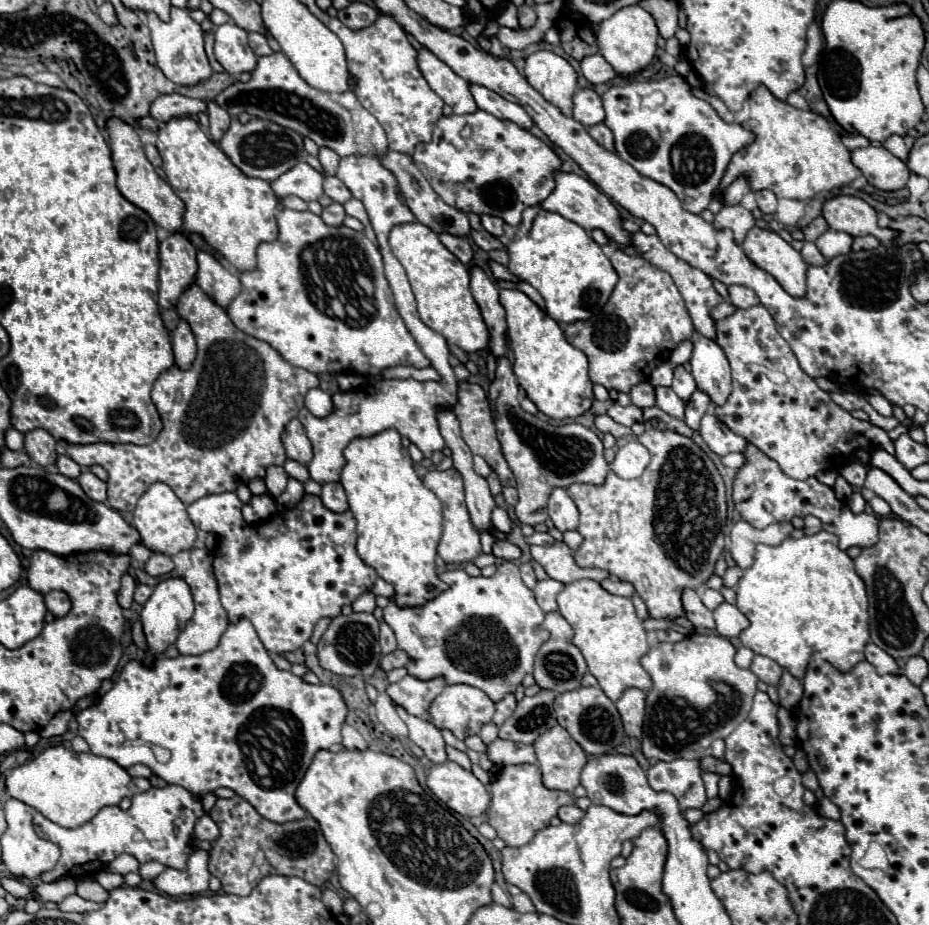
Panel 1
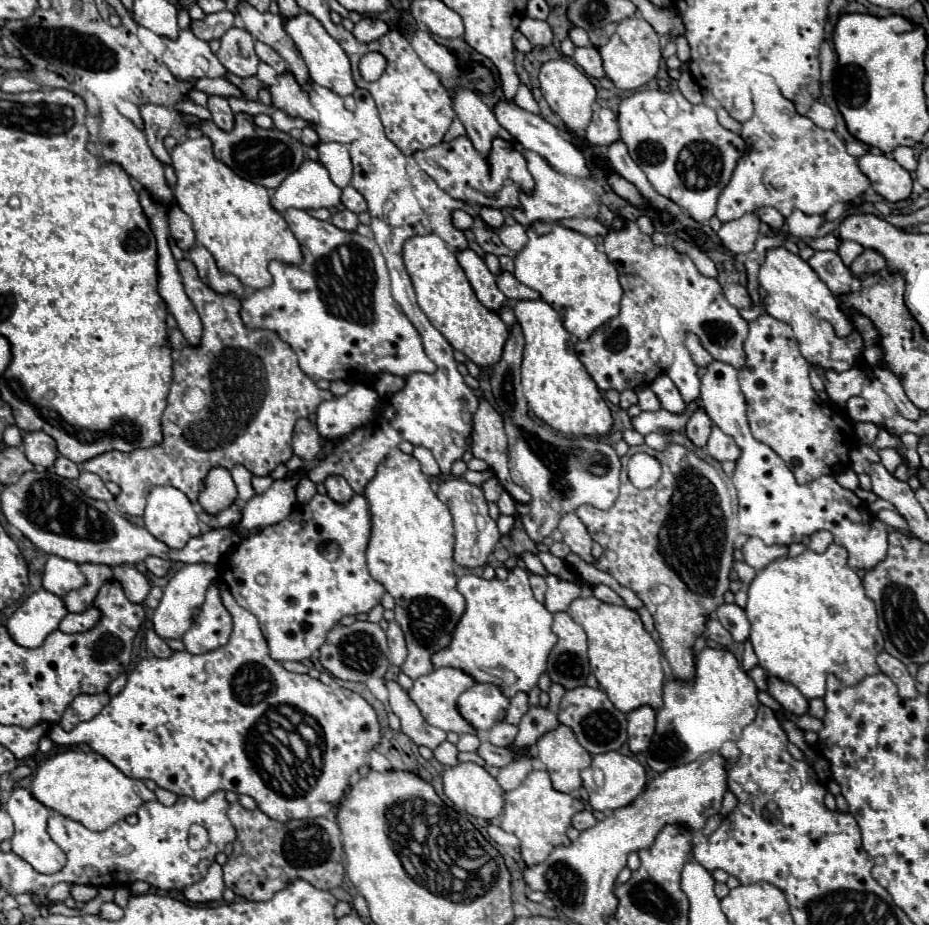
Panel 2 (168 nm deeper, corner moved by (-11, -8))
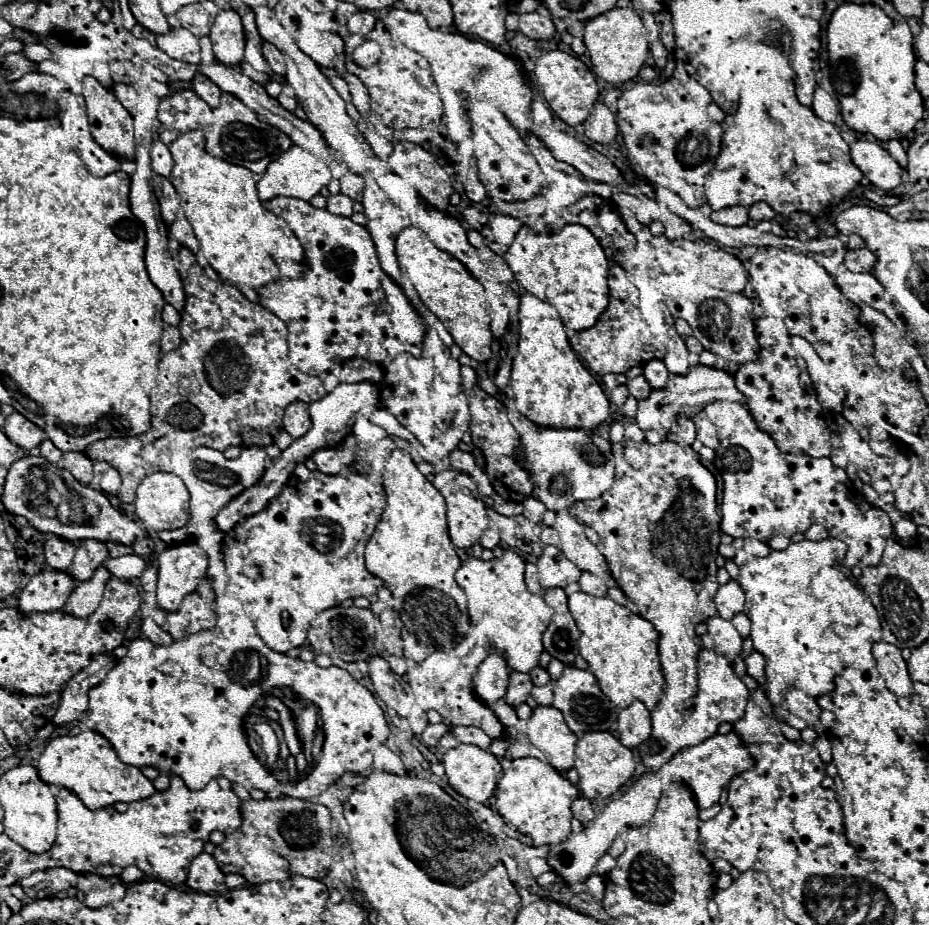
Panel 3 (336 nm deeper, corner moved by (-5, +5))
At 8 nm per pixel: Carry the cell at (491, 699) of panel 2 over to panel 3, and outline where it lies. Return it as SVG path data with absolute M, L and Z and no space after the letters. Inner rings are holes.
M491 652L487 660L481 662L475 680L471 682L471 688L477 698L481 698L485 704L493 704L495 700L503 698L505 686L507 686L507 664L501 652Z

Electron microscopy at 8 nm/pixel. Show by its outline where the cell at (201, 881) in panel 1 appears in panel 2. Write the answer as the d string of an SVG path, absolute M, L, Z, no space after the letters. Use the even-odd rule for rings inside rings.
M213 863L205 879L185 887L183 895L191 903L209 903L209 901L219 901L223 897L223 889L225 889L223 869L219 863Z

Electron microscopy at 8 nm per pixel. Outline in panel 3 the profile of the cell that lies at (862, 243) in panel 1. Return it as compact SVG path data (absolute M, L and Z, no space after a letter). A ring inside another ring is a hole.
M865 246L863 248L851 248L851 250L847 250L843 266L851 272L867 272L875 266L875 260L877 260L877 256L869 248L865 248Z

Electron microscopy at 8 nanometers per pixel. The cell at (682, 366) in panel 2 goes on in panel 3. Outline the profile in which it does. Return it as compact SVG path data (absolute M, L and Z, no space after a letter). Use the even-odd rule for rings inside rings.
M675 336L667 344L667 354L663 356L663 362L671 374L683 374L687 372L687 368L691 368L691 354L687 352L685 342L679 336Z

